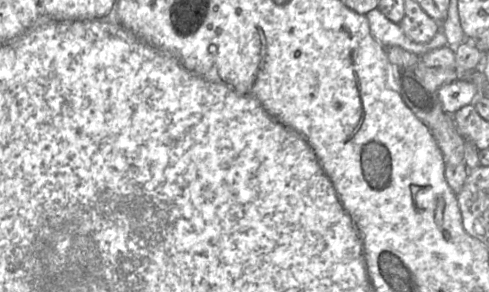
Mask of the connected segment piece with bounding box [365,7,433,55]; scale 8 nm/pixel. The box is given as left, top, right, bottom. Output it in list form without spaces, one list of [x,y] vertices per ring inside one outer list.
[[[379,8],[370,10],[365,14],[371,35],[384,48],[390,46],[399,46],[407,51],[417,55],[424,51],[431,51],[430,43],[417,43],[411,40],[400,27],[399,24],[386,18]]]

